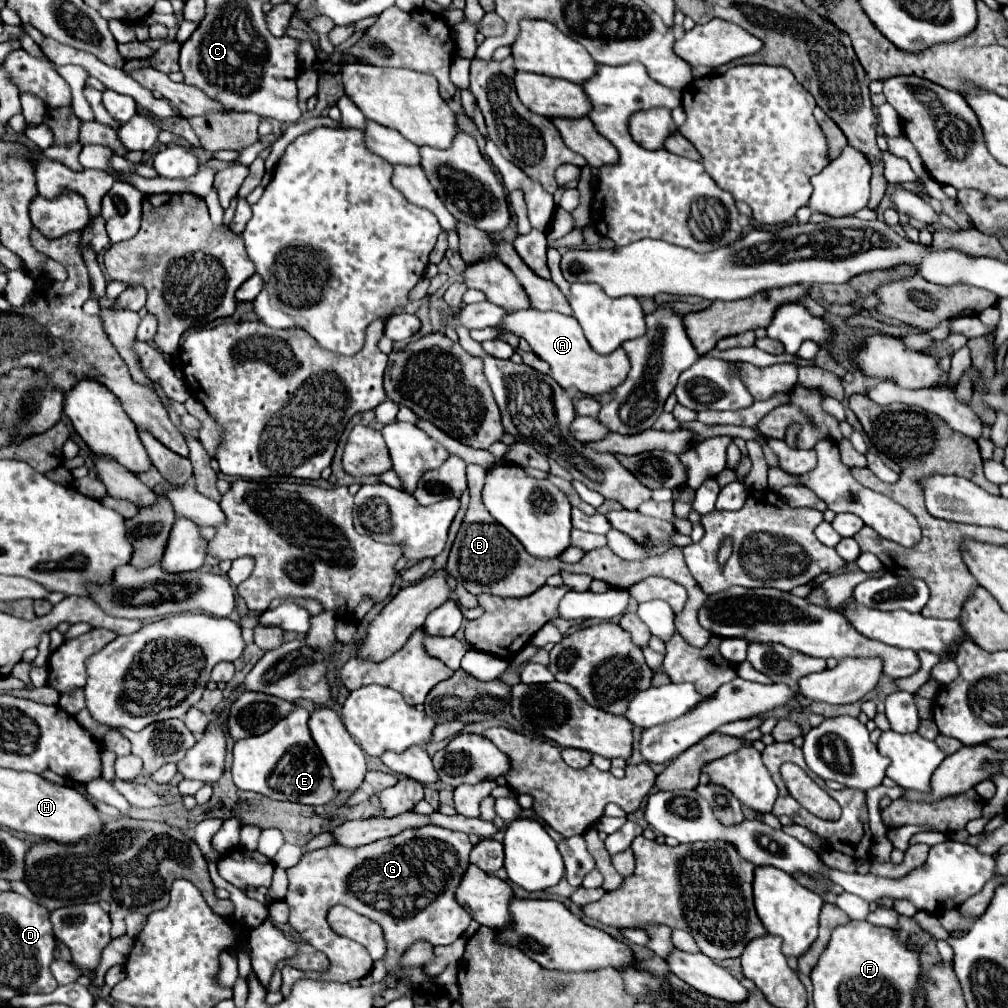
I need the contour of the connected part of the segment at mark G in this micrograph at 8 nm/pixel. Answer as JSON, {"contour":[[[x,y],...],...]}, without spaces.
{"contour":[[[427,824],[421,828],[407,828],[397,836],[371,842],[363,848],[327,846],[327,848],[303,854],[299,864],[295,864],[287,870],[289,890],[287,890],[285,902],[289,906],[289,926],[305,942],[309,942],[313,948],[317,948],[319,952],[323,952],[329,958],[329,968],[325,972],[311,972],[311,978],[327,980],[327,982],[349,982],[349,980],[362,978],[358,975],[358,943],[337,936],[327,924],[329,908],[343,904],[343,906],[349,906],[351,910],[379,922],[385,928],[385,942],[387,942],[385,968],[389,974],[407,978],[411,982],[415,994],[421,994],[425,998],[441,996],[441,992],[445,992],[445,986],[437,982],[437,976],[427,976],[423,972],[423,968],[403,968],[401,956],[417,940],[425,940],[431,946],[453,944],[471,924],[471,916],[463,908],[459,908],[459,904],[455,904],[455,886],[459,886],[459,880],[463,878],[463,872],[467,870],[471,848],[473,848],[473,844],[469,842],[467,834],[453,832],[453,830],[435,826],[435,824]]]}

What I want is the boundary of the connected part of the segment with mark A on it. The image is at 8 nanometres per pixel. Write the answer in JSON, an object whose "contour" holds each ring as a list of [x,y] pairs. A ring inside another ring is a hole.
{"contour":[[[535,308],[517,310],[513,314],[507,314],[495,328],[471,330],[471,338],[477,342],[497,340],[501,332],[511,332],[517,338],[523,338],[533,348],[533,352],[551,366],[549,376],[565,390],[573,388],[587,396],[599,396],[621,384],[629,374],[627,354],[623,350],[613,352],[611,356],[599,356],[597,352],[593,352],[583,336],[579,322],[573,316],[565,316],[559,312],[539,312]]]}

